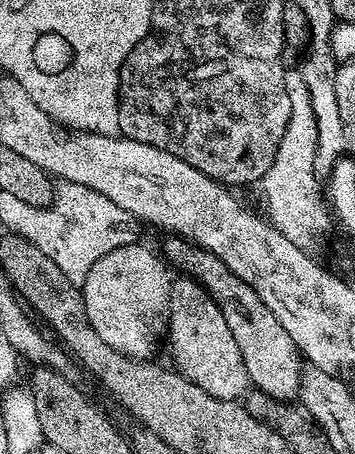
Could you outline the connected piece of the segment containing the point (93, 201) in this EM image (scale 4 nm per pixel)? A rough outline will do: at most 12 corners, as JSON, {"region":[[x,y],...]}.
{"region":[[80,184],[54,189],[63,232],[27,232],[82,286],[99,258],[140,243],[140,221]]}

